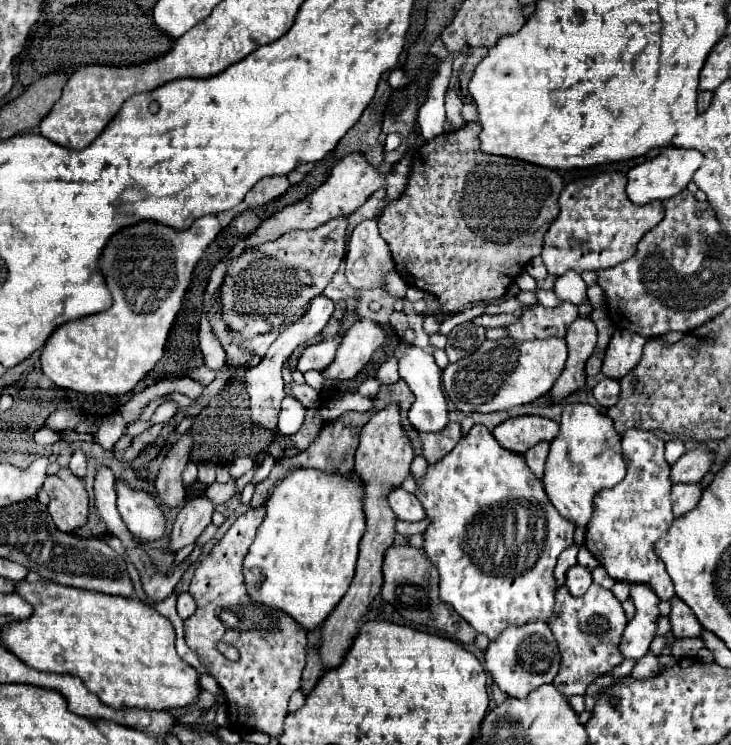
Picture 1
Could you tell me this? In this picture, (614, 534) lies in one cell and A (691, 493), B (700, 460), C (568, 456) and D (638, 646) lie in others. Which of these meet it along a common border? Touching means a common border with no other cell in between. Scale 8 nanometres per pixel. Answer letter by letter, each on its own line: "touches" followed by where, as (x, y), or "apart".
A: touches (671, 501)
B: touches (670, 475)
C: touches (609, 487)
D: touches (649, 587)

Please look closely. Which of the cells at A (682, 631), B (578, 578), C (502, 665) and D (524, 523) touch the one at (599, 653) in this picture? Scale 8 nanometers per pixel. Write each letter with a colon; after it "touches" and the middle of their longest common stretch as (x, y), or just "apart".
A: apart
B: touches (576, 596)
C: touches (557, 648)
D: touches (553, 603)

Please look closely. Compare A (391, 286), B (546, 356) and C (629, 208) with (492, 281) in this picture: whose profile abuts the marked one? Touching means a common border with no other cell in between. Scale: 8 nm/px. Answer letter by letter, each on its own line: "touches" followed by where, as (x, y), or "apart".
A: touches (401, 277)
B: apart
C: touches (553, 221)

